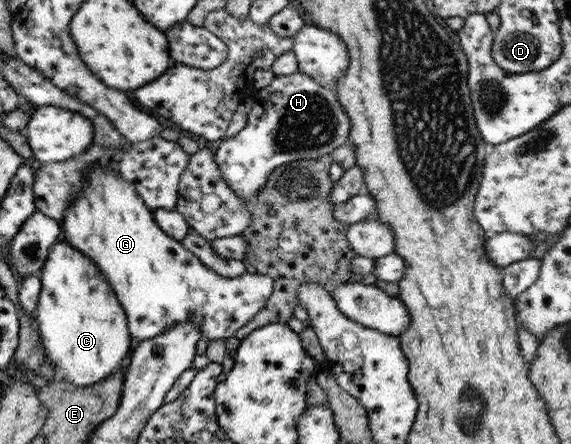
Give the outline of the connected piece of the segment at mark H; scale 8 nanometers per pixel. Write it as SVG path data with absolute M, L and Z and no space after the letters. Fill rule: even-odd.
M299 70L289 75L275 75L268 86L255 91L254 103L248 114L246 126L238 134L220 143L215 152L215 159L228 186L252 210L255 196L277 166L290 161L310 160L330 155L335 148L347 142L350 127L348 115L338 102L334 90L321 85Z

